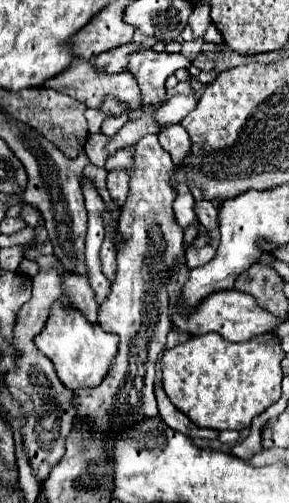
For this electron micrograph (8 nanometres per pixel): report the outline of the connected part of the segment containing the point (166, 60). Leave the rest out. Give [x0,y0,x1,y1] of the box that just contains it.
[125,50,191,106]

